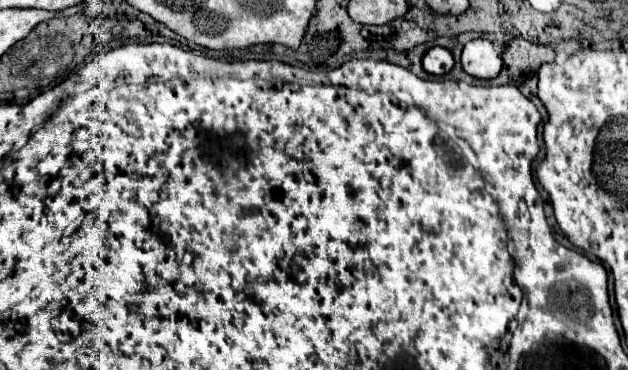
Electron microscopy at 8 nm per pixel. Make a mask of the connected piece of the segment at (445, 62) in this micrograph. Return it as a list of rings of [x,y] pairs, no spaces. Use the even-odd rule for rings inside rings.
[[[432,47],[424,55],[424,71],[430,75],[444,75],[454,67],[452,53],[444,47]]]

